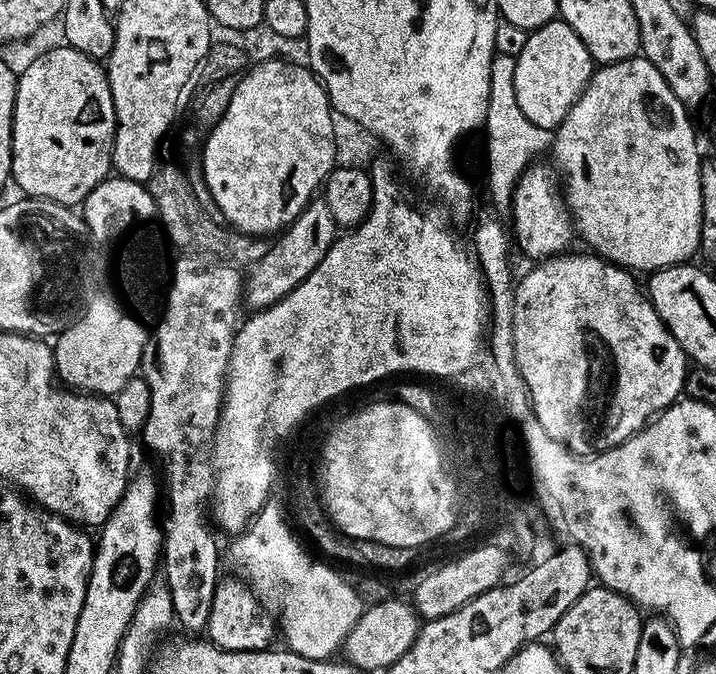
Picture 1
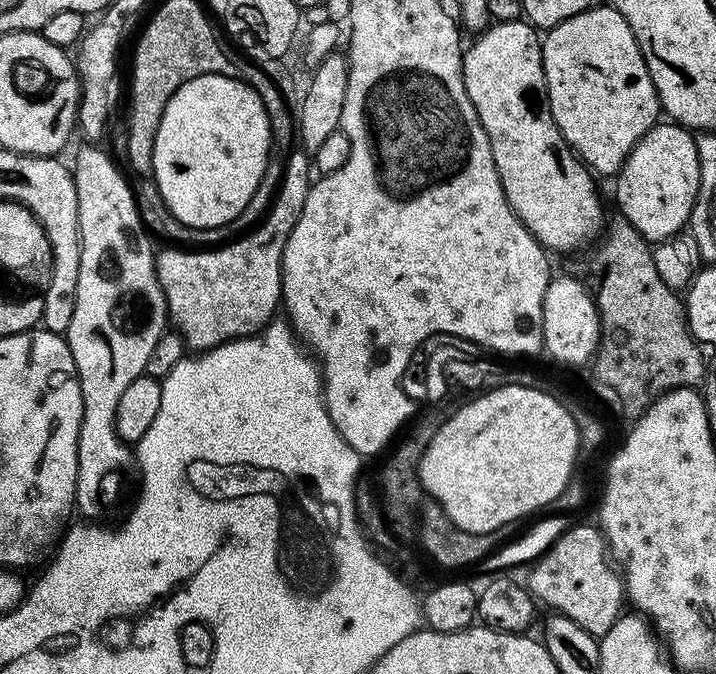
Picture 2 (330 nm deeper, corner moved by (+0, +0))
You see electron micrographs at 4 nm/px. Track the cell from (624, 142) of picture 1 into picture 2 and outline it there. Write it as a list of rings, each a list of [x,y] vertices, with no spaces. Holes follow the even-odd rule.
[[[658,122],[636,143],[634,150],[615,177],[614,183],[616,183],[616,204],[620,207],[617,208],[619,215],[625,216],[643,234],[645,240],[659,242],[668,240],[677,233],[683,233],[691,221],[692,207],[700,185],[696,136],[675,122]]]

